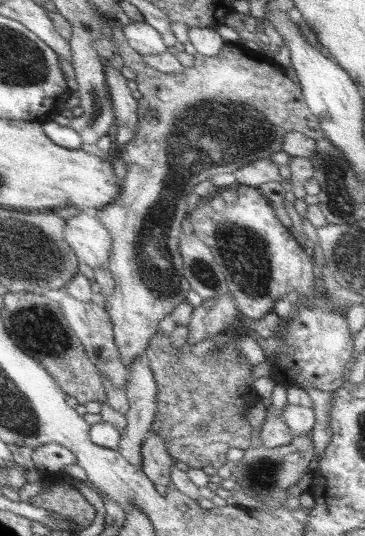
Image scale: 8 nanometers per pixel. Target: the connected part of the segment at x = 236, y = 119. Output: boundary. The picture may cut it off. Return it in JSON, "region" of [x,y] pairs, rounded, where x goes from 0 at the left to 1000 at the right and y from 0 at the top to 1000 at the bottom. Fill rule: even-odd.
{"region":[[[293,30],[304,67],[326,82],[326,101],[337,108],[337,123],[348,123],[370,138],[375,172],[386,175],[375,190],[375,246],[348,272],[332,276],[326,295],[342,302],[342,328],[326,340],[326,366],[315,377],[260,388],[249,396],[255,410],[266,410],[299,437],[299,470],[293,470],[293,504],[310,515],[310,545],[288,556],[288,578],[310,604],[310,638],[326,660],[326,672],[359,687],[359,679],[392,664],[408,634],[430,623],[430,604],[447,597],[485,567],[507,563],[507,549],[518,541],[518,526],[501,519],[501,485],[490,478],[490,440],[496,410],[512,407],[507,369],[529,358],[529,347],[545,340],[567,340],[567,332],[611,321],[644,321],[710,295],[737,295],[742,287],[770,280],[770,254],[786,246],[825,246],[852,261],[885,257],[885,243],[868,224],[847,213],[830,194],[825,164],[786,146],[781,131],[759,119],[721,112],[715,104],[688,101],[666,86],[611,86],[605,97],[584,108],[562,108],[551,101],[529,104],[529,119],[501,138],[447,138],[364,97],[337,71],[337,45],[321,41],[315,30]]]}

